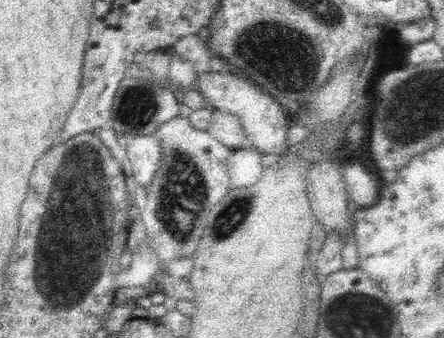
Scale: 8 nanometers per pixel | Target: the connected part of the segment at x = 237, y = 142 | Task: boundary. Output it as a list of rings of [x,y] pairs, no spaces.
[[[213,109],[207,131],[226,147],[236,148],[251,147],[252,144],[246,138],[241,121],[236,115],[228,111]]]

